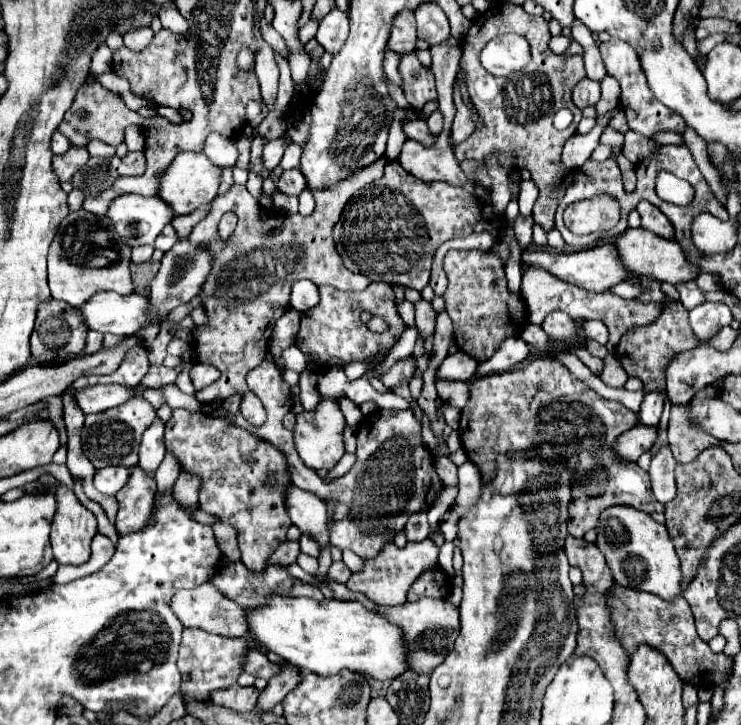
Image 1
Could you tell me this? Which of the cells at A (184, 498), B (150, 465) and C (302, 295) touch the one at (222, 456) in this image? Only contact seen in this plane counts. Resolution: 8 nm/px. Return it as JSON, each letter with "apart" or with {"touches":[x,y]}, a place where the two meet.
{"A":{"touches":[198,487]},"B":{"touches":[164,439]},"C":"apart"}

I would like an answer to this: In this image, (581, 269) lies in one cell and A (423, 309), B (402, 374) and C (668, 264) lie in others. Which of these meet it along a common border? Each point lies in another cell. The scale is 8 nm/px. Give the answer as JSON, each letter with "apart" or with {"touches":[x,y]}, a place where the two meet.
{"A":"apart","B":"apart","C":{"touches":[619,258]}}

